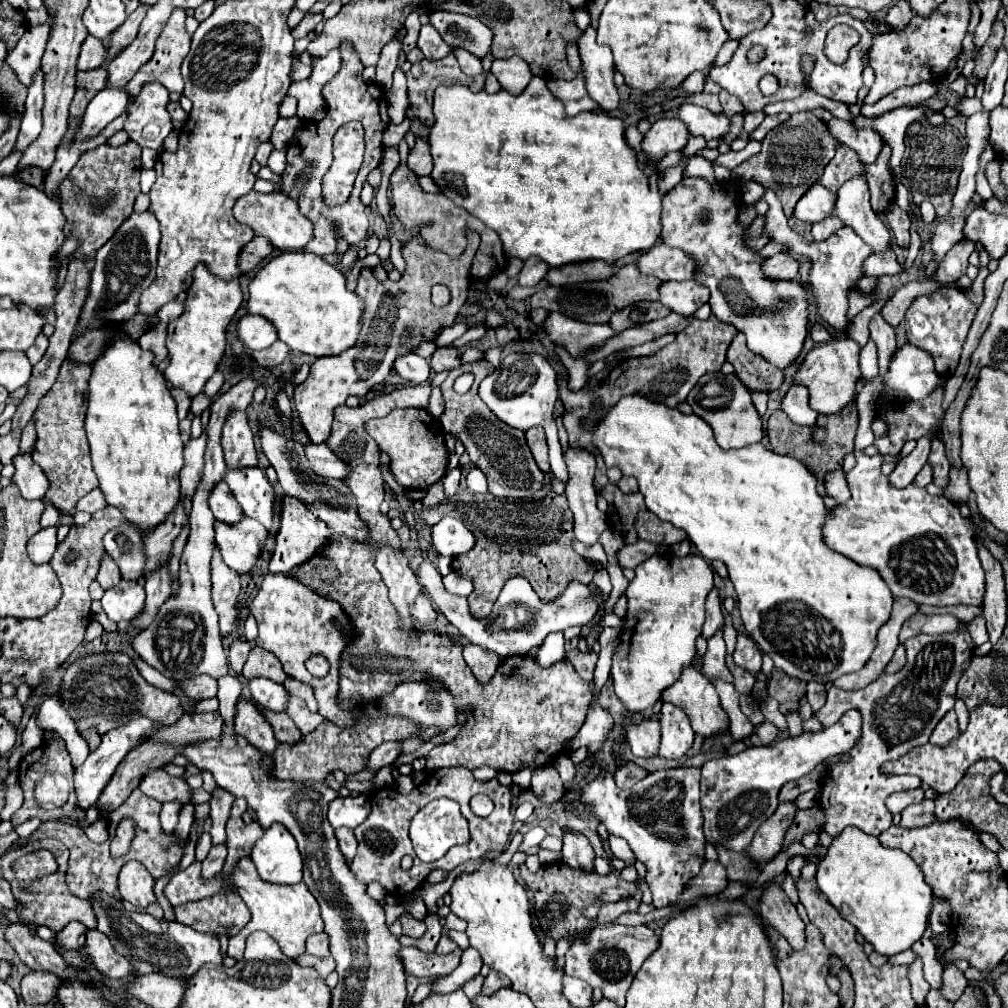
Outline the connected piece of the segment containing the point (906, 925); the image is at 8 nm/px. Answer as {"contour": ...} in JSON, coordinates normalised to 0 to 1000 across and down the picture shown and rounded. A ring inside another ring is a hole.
{"contour":[[[838,821],[826,831],[811,859],[811,879],[872,946],[896,944],[918,925],[926,893],[916,865],[898,845],[878,841],[868,829],[856,827],[852,821]]]}

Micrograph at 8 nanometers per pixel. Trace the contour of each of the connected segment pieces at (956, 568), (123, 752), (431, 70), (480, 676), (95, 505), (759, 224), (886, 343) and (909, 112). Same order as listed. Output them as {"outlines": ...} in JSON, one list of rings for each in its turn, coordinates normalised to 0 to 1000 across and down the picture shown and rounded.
{"outlines":[[[[848,446],[850,460],[840,470],[844,494],[836,500],[830,500],[822,506],[820,516],[816,520],[818,540],[832,548],[852,562],[864,562],[876,571],[888,593],[900,591],[908,595],[908,599],[924,599],[924,601],[941,601],[941,599],[965,599],[973,601],[977,589],[977,569],[969,552],[969,536],[967,536],[967,520],[951,510],[947,498],[930,494],[918,488],[918,484],[908,484],[902,480],[896,486],[882,482],[880,474],[874,470],[874,450],[858,452]]],[[[138,710],[138,714],[130,714],[118,722],[112,722],[110,726],[104,726],[100,730],[100,740],[88,748],[88,752],[84,754],[84,758],[80,762],[74,764],[74,784],[76,784],[76,798],[80,802],[88,802],[92,798],[96,798],[96,792],[100,788],[100,784],[106,780],[106,776],[110,774],[114,762],[118,760],[118,756],[122,754],[122,750],[126,750],[126,746],[130,746],[130,742],[138,740],[142,736],[142,730],[146,726],[154,724],[154,714],[146,714],[146,710]]],[[[449,54],[432,62],[418,60],[410,63],[410,67],[404,71],[404,87],[406,87],[408,105],[418,121],[422,121],[424,125],[430,123],[428,101],[432,87],[436,83],[453,83],[453,81],[467,85],[471,91],[481,85],[481,77],[475,79],[475,75],[461,75]]],[[[461,639],[459,651],[461,651],[461,657],[471,665],[471,673],[477,679],[483,679],[483,675],[487,671],[491,671],[493,661],[495,661],[493,649],[483,647],[483,645],[479,645],[477,641],[471,641],[471,639]]],[[[94,484],[92,488],[88,488],[84,494],[80,494],[80,496],[76,498],[76,502],[74,502],[72,508],[82,506],[82,508],[88,508],[88,510],[94,510],[94,508],[102,506],[104,502],[106,502],[106,498],[102,496],[102,488],[100,488],[100,484]]],[[[749,216],[747,222],[741,226],[741,246],[745,248],[755,248],[763,238],[757,232],[757,218]]],[[[870,310],[862,319],[862,329],[864,329],[864,337],[870,341],[870,347],[872,347],[872,371],[876,373],[876,369],[880,367],[880,361],[890,345],[888,327],[884,325],[884,321],[880,317],[876,317],[874,310]]],[[[894,105],[888,109],[882,109],[874,115],[868,117],[860,117],[860,115],[846,115],[844,123],[848,123],[848,127],[868,127],[868,131],[872,131],[872,135],[876,135],[880,139],[880,143],[886,147],[886,155],[884,155],[884,169],[888,179],[892,179],[894,173],[894,157],[898,151],[898,129],[904,121],[918,117],[924,111],[922,105]]]]}

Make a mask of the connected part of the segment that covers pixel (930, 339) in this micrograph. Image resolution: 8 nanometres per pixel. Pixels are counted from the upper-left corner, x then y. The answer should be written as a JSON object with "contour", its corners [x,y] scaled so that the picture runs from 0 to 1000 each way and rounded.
{"contour":[[[934,284],[926,292],[910,294],[900,306],[900,312],[898,312],[900,335],[904,341],[920,347],[926,353],[932,373],[939,375],[943,373],[943,369],[947,369],[951,361],[951,353],[953,353],[953,343],[959,335],[967,310],[969,310],[969,304],[963,302],[955,294],[955,290],[945,284]]]}

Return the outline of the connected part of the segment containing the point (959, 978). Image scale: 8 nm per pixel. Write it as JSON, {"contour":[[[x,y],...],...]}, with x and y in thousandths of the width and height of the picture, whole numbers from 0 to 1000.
{"contour":[[[939,956],[938,964],[936,964],[936,978],[932,982],[936,986],[936,990],[939,994],[949,994],[957,980],[959,980],[959,970],[955,968],[955,964],[949,962],[947,958]]]}

